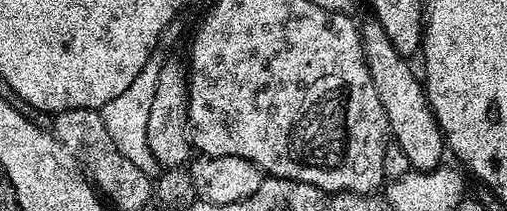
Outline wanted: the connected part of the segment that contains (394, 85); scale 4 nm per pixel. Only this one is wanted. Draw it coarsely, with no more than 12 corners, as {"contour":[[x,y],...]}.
{"contour":[[375,19],[365,62],[392,140],[413,171],[433,171],[445,136],[420,76]]}

